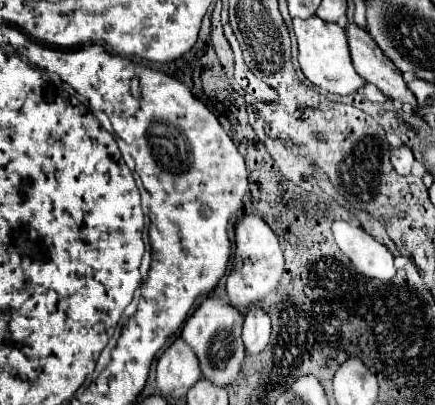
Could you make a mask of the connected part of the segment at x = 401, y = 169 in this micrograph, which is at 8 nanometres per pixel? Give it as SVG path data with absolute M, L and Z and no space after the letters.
M408 146L392 148L390 150L390 160L392 160L392 166L398 174L402 174L402 176L410 174L412 164L414 164L414 156L412 156L412 150Z

